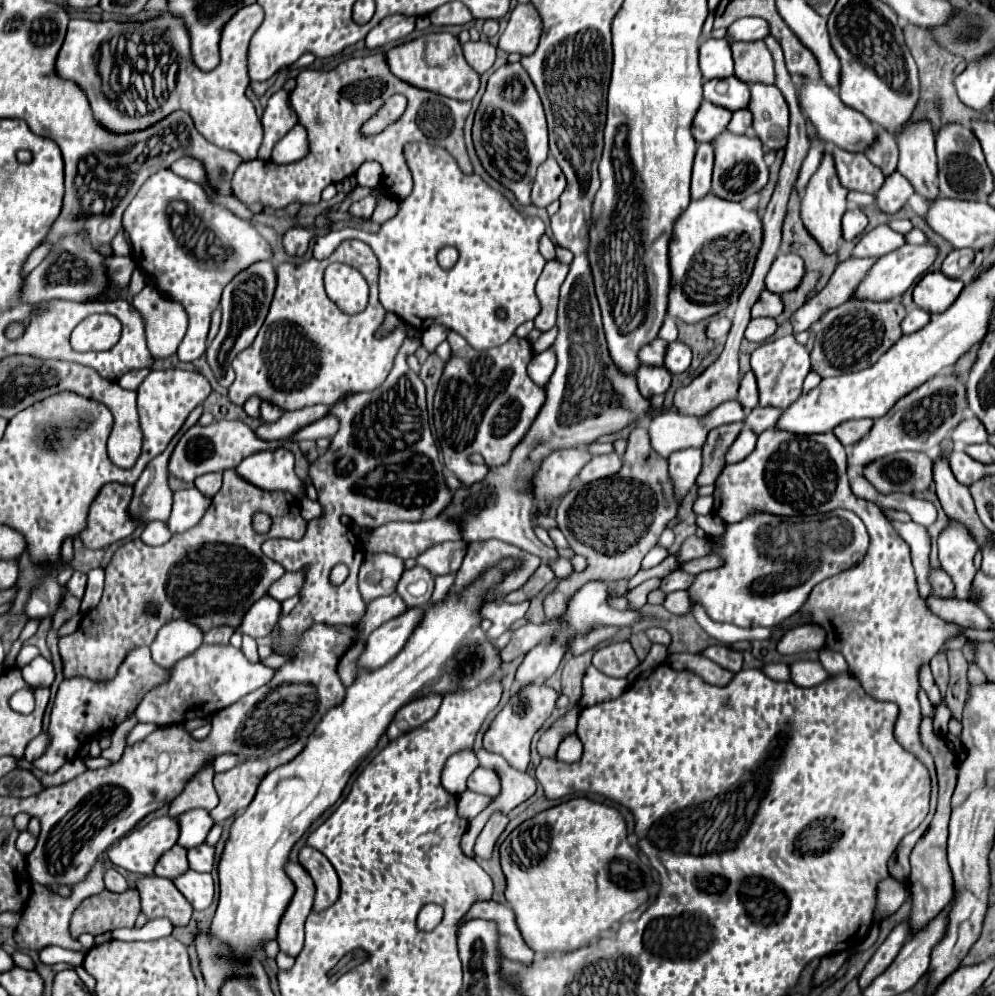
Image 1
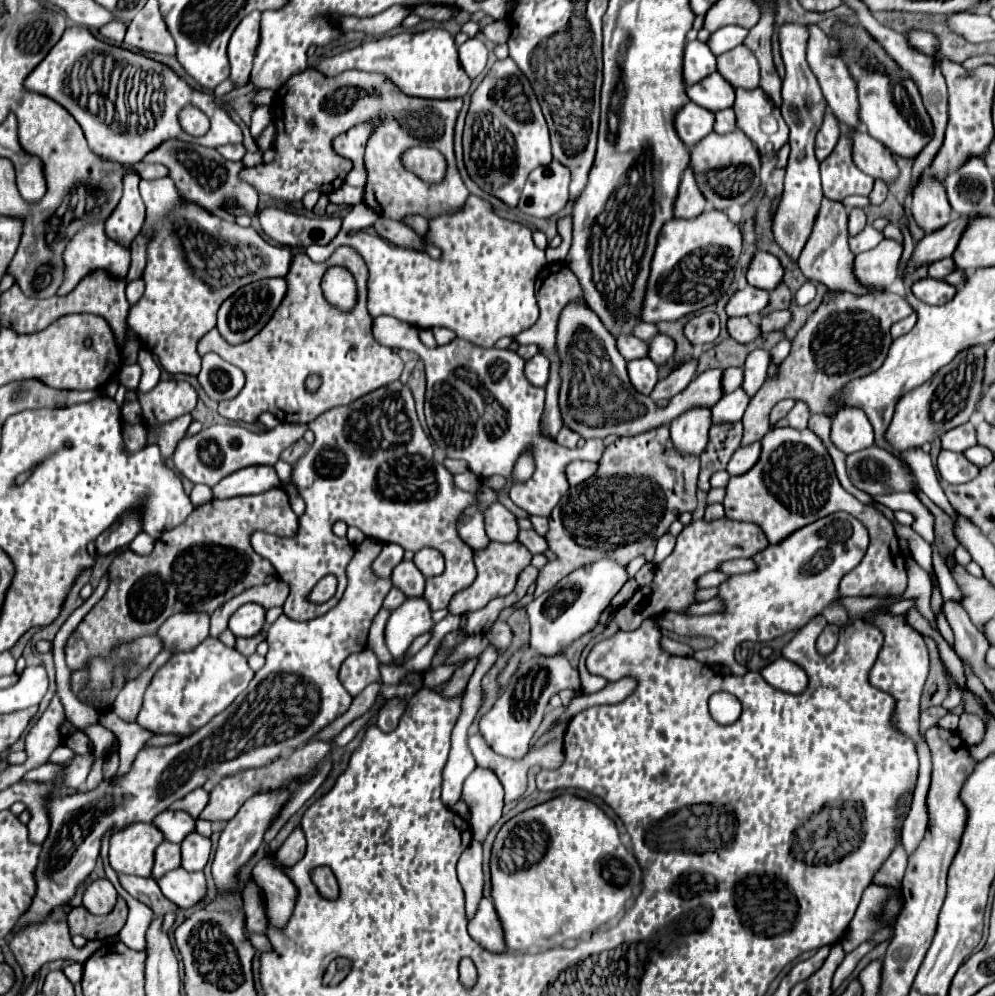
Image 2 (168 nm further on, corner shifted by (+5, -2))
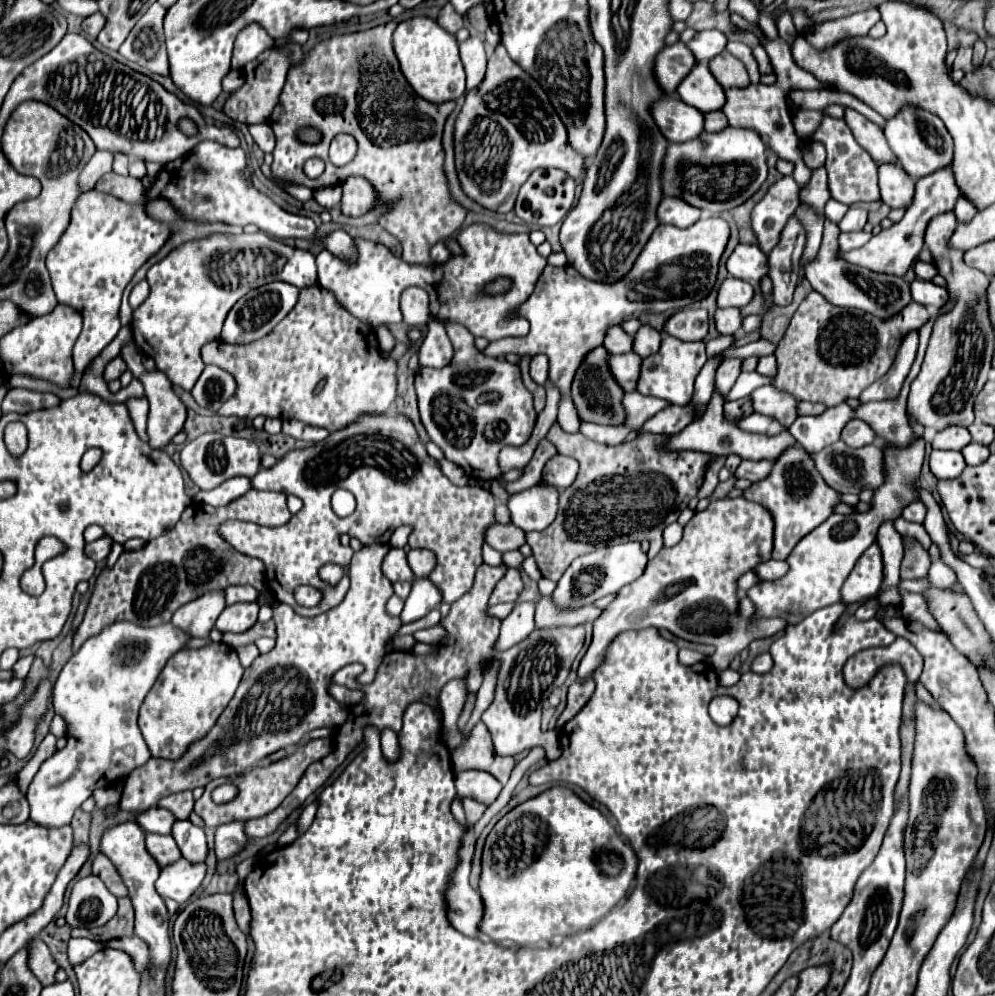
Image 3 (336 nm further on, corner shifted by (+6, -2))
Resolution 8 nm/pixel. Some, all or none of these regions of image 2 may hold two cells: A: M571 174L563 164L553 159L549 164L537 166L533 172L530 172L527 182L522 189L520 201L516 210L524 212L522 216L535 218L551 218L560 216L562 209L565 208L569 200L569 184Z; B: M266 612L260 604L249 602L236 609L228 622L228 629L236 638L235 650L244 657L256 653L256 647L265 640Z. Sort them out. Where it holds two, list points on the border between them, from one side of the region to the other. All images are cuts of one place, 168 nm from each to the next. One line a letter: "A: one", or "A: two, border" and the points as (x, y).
A: one
B: two, border (264, 629), (253, 636), (236, 638)

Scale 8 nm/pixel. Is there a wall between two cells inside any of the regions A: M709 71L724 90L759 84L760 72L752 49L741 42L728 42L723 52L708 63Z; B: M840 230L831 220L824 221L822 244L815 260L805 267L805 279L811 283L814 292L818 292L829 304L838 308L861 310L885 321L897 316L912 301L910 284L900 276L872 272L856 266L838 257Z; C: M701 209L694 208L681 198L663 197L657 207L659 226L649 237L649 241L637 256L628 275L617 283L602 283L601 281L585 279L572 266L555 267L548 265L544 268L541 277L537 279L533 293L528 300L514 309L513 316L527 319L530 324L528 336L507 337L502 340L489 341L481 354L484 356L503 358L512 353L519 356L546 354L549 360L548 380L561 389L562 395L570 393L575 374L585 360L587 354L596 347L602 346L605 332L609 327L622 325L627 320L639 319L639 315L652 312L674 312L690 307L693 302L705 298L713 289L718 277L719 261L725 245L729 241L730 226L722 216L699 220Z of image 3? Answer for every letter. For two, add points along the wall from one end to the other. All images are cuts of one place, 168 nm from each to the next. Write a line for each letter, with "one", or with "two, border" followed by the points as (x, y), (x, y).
A: two, border (725, 50), (742, 63), (750, 82)
B: one
C: two, border (699, 220), (687, 227), (676, 227), (664, 223), (660, 225)

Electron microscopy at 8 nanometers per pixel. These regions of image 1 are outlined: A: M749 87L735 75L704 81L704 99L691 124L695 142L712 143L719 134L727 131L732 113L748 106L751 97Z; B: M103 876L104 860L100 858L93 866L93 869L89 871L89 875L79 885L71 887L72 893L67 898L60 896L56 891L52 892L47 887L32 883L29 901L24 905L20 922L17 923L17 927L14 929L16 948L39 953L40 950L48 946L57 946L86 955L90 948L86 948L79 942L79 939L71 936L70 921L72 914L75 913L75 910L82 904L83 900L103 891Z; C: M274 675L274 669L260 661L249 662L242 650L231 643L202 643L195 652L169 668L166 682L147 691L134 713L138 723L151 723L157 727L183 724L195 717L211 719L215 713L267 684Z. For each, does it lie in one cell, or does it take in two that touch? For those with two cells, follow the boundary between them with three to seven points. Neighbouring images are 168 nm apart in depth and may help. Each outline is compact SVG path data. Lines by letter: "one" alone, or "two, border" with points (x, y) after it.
A: two, border (703, 99), (717, 105), (722, 105), (731, 113)
B: one
C: one

